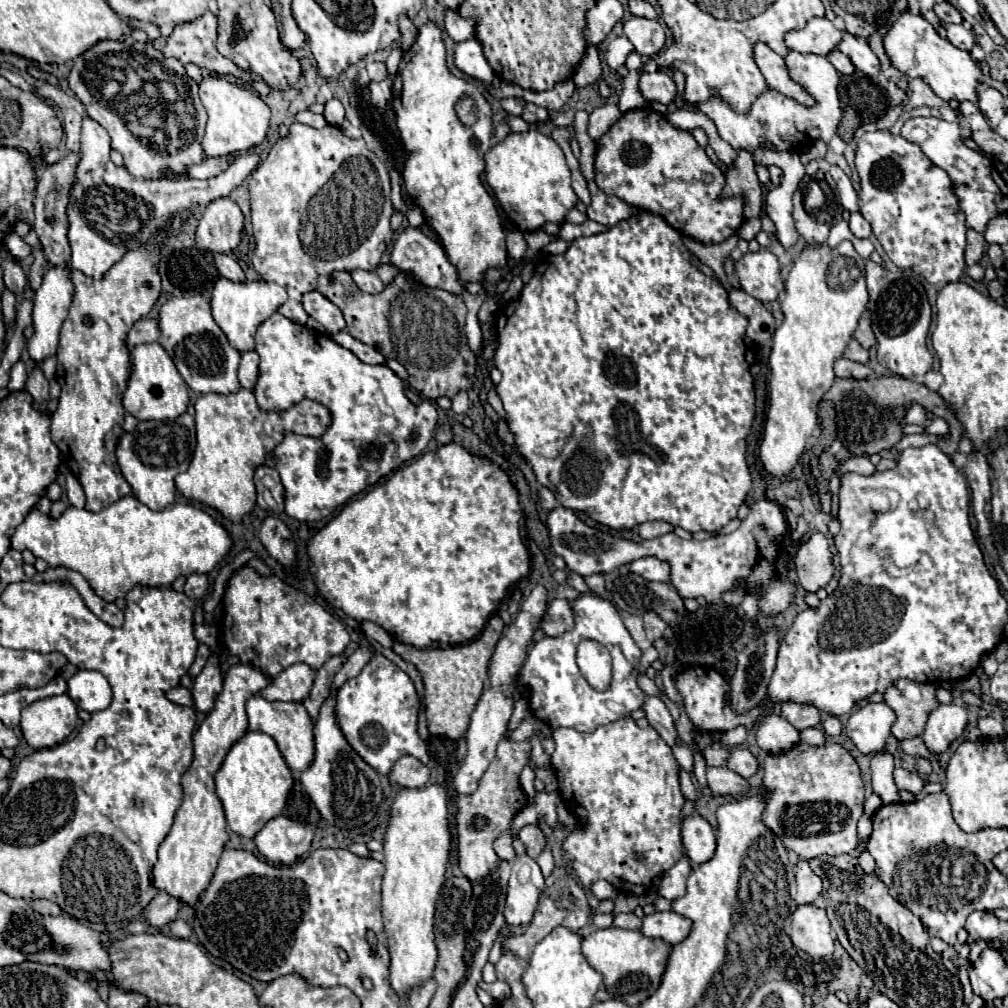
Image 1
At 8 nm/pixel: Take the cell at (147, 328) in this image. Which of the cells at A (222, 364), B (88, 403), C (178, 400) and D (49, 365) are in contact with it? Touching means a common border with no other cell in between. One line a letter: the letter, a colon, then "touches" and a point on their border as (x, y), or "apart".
A: touches (159, 329)
B: touches (130, 330)
C: touches (144, 342)
D: apart

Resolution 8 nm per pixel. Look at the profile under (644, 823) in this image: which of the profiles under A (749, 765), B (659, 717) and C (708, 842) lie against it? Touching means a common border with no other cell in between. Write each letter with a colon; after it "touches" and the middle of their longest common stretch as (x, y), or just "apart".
A: apart
B: touches (660, 736)
C: touches (681, 837)

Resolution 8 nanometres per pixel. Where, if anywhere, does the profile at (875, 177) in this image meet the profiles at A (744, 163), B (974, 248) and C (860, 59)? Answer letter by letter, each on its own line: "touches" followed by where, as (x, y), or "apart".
A: apart
B: touches (965, 247)
C: apart

